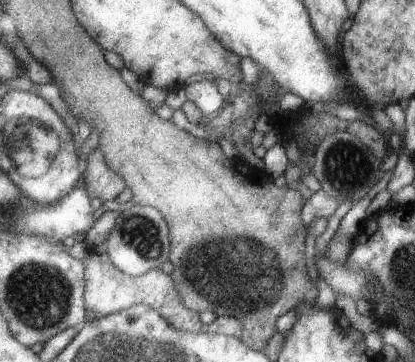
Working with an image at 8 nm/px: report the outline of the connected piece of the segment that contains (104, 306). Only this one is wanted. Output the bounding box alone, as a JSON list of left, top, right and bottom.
[82,247,244,339]

